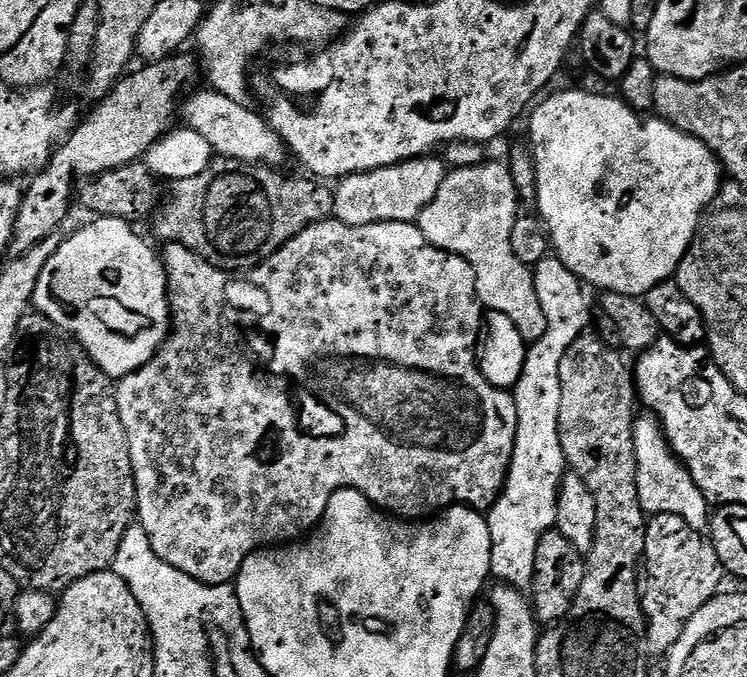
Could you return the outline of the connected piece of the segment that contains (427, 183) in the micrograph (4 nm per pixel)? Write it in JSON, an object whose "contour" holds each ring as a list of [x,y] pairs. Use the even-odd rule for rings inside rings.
{"contour":[[[435,155],[420,156],[416,160],[404,160],[401,164],[386,166],[369,172],[359,172],[353,176],[343,177],[334,188],[334,216],[346,226],[368,226],[378,222],[419,221],[424,207],[438,194],[438,186],[442,186],[446,175],[446,167]]]}

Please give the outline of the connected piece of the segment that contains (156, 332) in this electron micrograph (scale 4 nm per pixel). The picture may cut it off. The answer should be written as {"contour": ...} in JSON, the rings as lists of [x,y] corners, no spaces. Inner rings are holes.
{"contour":[[[109,216],[96,218],[91,221],[85,228],[80,228],[72,237],[61,239],[58,250],[46,262],[46,266],[42,270],[42,274],[38,278],[38,286],[32,295],[32,304],[35,311],[46,317],[50,322],[54,322],[57,326],[67,332],[77,344],[82,345],[84,351],[95,362],[98,367],[113,378],[128,376],[134,370],[138,370],[142,366],[146,366],[146,362],[150,362],[150,358],[154,358],[154,354],[163,346],[165,340],[168,339],[170,331],[170,305],[168,302],[168,275],[164,273],[164,266],[161,257],[135,232],[133,225],[127,220],[115,220]]]}

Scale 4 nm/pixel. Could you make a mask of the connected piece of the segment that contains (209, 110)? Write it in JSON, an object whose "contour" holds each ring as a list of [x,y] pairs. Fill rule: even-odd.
{"contour":[[[207,90],[196,92],[182,104],[182,120],[211,146],[216,156],[234,158],[251,164],[283,165],[286,149],[282,138],[274,131],[263,115],[256,113],[252,106],[239,104],[226,98],[221,92]]]}

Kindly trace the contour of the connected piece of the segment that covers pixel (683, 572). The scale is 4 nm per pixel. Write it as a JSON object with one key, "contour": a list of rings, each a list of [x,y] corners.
{"contour":[[[658,514],[648,520],[642,572],[640,608],[648,626],[648,651],[660,658],[678,642],[678,634],[682,634],[686,622],[718,595],[726,573],[711,539],[704,532],[695,532],[674,514]]]}

